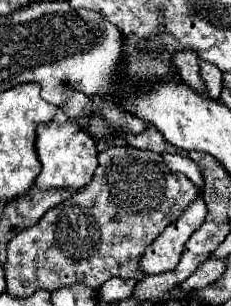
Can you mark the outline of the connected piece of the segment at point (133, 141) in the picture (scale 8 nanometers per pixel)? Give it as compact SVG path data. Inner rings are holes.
M153 125L149 129L145 129L141 135L121 135L121 137L131 147L137 147L137 149L151 149L155 153L163 153L163 151L173 153L173 145L169 145L169 141L165 141L161 131L157 131Z

